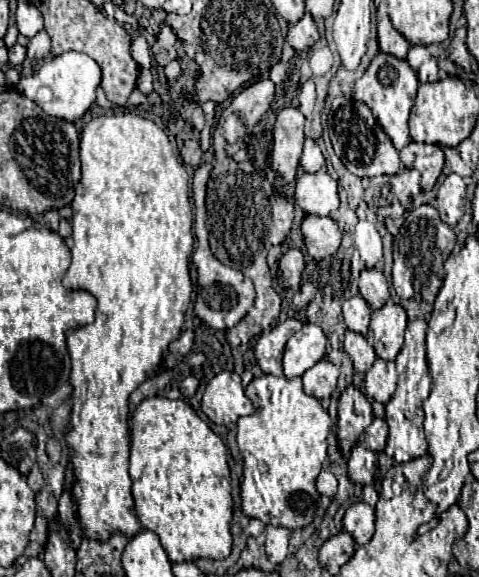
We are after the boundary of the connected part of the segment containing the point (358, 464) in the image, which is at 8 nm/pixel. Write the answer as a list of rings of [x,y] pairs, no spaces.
[[[358,443],[352,449],[352,457],[348,461],[348,477],[354,483],[362,483],[362,485],[372,485],[374,483],[374,475],[378,471],[378,459],[376,453],[366,449],[362,443]]]

